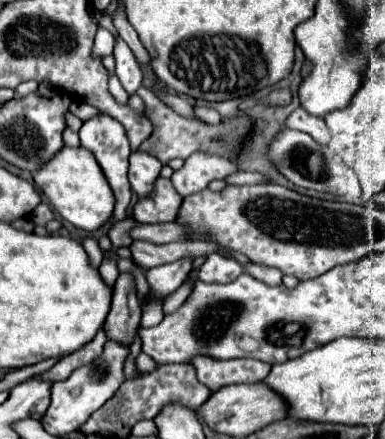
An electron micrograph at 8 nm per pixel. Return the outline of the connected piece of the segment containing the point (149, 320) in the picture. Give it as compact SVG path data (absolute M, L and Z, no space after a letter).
M148 300L144 306L142 306L142 326L144 328L150 328L150 326L156 326L158 322L162 322L164 314L162 314L162 300Z

